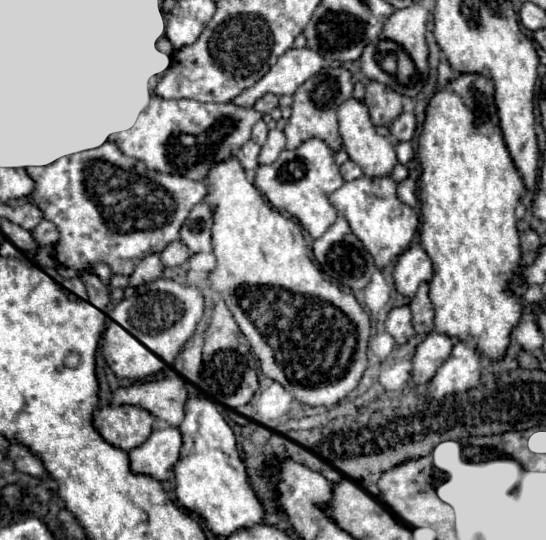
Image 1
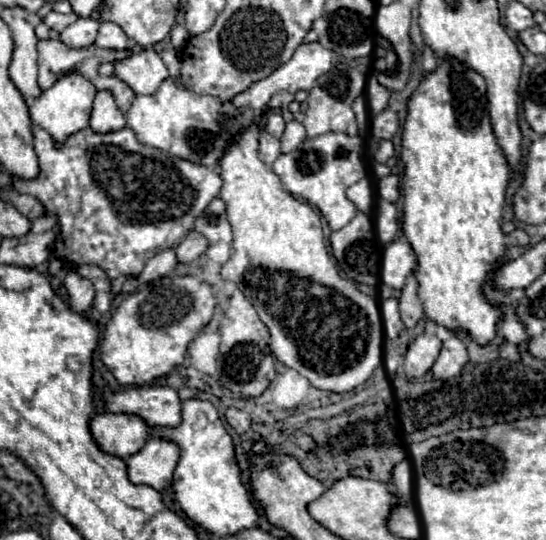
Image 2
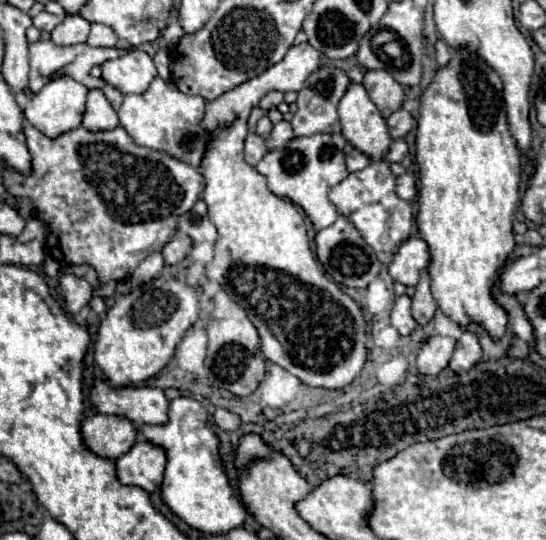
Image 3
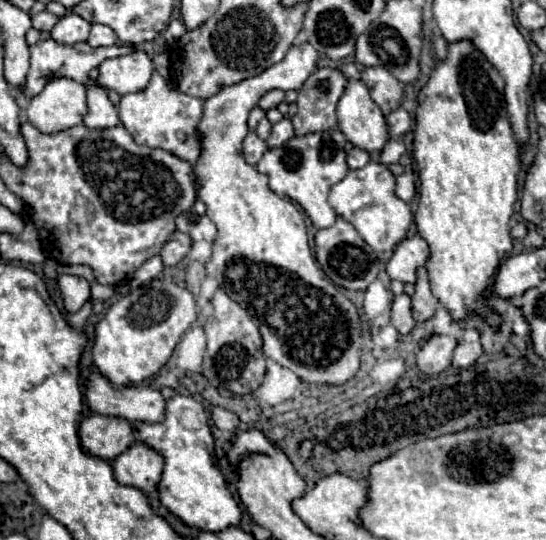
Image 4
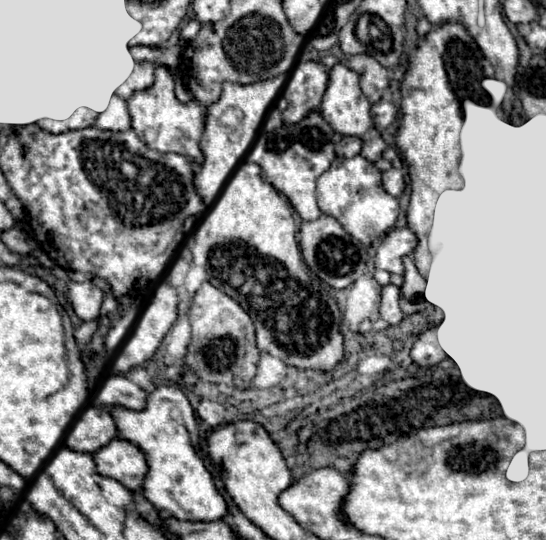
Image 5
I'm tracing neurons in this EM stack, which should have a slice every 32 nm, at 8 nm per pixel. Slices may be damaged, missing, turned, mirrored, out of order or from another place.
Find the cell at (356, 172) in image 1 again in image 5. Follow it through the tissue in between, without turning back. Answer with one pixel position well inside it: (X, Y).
(351, 146)

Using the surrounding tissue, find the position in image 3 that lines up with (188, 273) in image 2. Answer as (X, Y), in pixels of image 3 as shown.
(176, 274)

